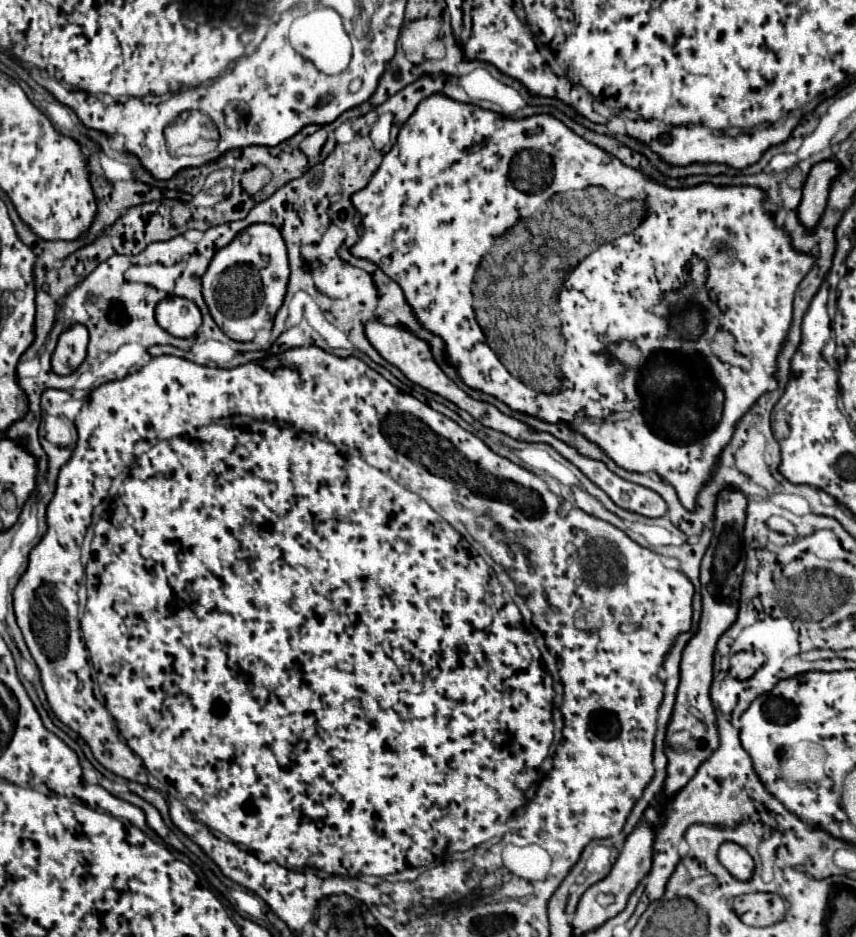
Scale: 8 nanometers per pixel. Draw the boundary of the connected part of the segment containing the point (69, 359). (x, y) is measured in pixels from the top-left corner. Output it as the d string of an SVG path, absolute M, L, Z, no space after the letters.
M74 324L58 340L58 346L52 356L52 370L56 374L72 374L86 358L88 346L88 328Z

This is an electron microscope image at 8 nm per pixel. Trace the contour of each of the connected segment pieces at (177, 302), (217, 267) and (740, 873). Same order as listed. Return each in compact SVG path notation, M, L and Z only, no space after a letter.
M170 296L156 306L156 322L176 338L192 338L202 324L202 314L192 300Z
M252 224L244 232L250 236L250 242L242 244L240 238L234 238L226 248L220 248L216 252L206 274L202 276L202 294L214 322L228 338L238 342L254 340L254 334L258 330L272 330L274 316L282 306L288 288L288 256L286 256L286 244L282 240L280 230L272 224Z
M724 842L718 850L718 860L738 880L748 880L754 872L752 856L736 842Z

